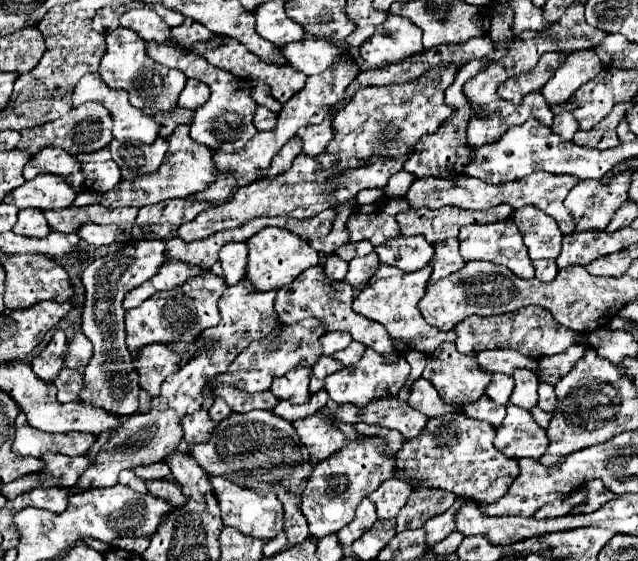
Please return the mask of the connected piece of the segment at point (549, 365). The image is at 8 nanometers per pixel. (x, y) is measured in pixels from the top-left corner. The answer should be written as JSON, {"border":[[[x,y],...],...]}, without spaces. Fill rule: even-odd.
{"border":[[[573,344],[563,354],[555,354],[555,358],[541,358],[539,360],[539,368],[541,368],[539,380],[555,386],[557,380],[575,366],[575,362],[583,356],[583,352],[585,352],[585,346]]]}

